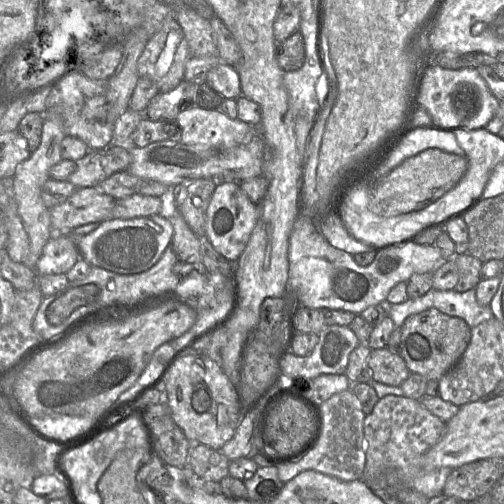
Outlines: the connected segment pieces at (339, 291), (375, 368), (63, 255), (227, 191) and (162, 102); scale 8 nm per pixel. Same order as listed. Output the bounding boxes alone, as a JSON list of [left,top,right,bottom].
[[289,210,444,315],[368,348,411,386],[36,235,81,276],[206,182,257,262],[144,80,197,122]]

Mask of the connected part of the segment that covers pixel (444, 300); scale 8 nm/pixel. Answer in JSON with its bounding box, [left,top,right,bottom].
[389,287,494,328]

